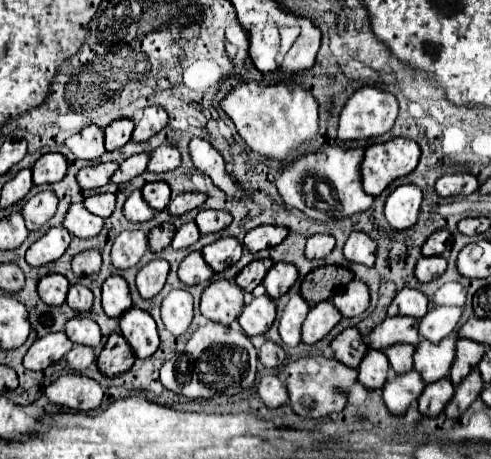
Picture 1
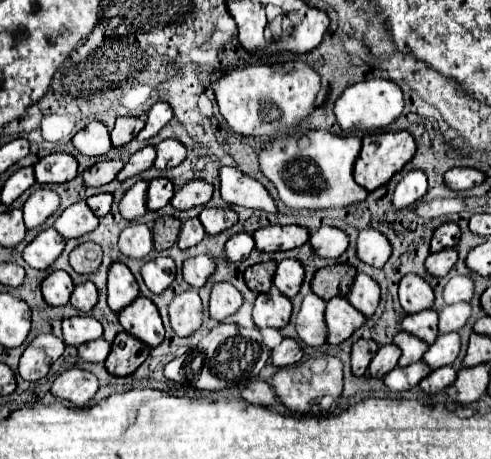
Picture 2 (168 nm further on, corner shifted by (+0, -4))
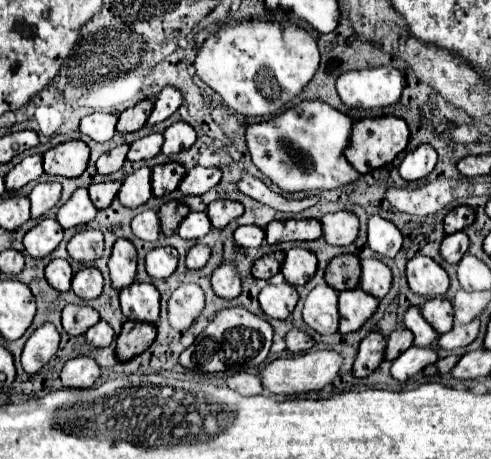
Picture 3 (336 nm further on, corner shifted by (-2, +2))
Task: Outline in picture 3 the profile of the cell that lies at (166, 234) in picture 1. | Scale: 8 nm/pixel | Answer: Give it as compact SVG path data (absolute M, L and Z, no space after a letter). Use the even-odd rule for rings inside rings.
M166 202L166 204L160 208L160 212L158 212L162 232L164 232L166 236L170 236L170 234L180 226L180 222L188 216L188 212L190 212L188 206L184 206L184 204L180 204L180 202Z

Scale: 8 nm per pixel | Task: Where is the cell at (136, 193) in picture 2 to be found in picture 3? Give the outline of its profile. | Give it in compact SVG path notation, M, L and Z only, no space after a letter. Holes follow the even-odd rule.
M142 166L134 170L126 180L122 182L122 188L118 190L118 200L126 208L138 208L146 204L152 198L152 186L150 186L150 168Z

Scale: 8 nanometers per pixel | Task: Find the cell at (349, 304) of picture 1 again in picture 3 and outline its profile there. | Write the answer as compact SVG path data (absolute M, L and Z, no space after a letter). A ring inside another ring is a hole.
M376 258L362 260L362 276L360 276L360 288L364 292L370 292L376 298L384 298L392 284L392 270Z

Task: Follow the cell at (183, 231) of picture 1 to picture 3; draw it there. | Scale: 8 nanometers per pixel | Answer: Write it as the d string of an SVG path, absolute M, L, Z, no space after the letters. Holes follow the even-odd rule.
M190 212L182 220L178 234L182 238L188 238L188 240L200 240L202 236L206 236L210 232L210 228L212 228L212 224L210 224L206 212Z

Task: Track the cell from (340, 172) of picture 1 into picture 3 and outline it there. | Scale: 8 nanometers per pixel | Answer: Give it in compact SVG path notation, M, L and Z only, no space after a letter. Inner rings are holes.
M302 100L280 116L248 124L246 144L256 168L280 190L330 190L354 182L360 176L342 154L350 142L350 132L352 120L346 114L322 100Z

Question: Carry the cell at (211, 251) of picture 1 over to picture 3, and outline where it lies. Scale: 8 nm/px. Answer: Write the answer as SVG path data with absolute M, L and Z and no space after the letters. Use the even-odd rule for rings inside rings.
M240 226L234 232L234 240L242 248L258 248L264 240L264 230L260 226Z

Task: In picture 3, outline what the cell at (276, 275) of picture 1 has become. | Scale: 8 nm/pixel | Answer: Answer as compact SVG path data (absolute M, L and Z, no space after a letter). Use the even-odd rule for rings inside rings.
M292 248L286 252L286 260L282 264L282 276L292 286L304 286L316 272L318 260L312 252L304 248Z

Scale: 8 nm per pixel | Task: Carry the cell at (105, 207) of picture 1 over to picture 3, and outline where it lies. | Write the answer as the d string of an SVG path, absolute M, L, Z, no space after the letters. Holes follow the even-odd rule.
M100 182L92 184L88 190L96 208L108 208L120 190L120 182Z

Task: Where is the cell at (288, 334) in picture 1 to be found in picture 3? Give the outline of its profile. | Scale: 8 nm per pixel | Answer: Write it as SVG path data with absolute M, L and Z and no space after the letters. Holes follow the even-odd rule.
M318 284L304 302L304 322L320 334L338 332L338 292L328 284Z

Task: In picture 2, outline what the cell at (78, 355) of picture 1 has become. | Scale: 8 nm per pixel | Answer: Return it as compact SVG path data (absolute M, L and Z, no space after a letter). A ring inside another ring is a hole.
M102 338L78 346L78 356L82 360L86 360L86 362L104 362L108 352L110 352L110 344L106 340L102 340Z

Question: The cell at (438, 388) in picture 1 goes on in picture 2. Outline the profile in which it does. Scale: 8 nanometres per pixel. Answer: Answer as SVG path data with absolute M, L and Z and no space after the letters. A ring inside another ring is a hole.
M442 366L438 370L432 370L422 382L420 382L420 390L426 394L426 396L432 396L432 394L438 394L442 390L446 390L448 386L452 386L452 382L456 380L456 372L452 366Z

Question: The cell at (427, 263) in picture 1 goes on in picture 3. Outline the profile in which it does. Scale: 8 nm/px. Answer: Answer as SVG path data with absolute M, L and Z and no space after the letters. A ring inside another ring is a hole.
M454 232L454 234L448 234L440 246L440 254L444 256L444 260L448 260L450 264L458 264L458 260L466 254L468 250L468 234L466 232Z

